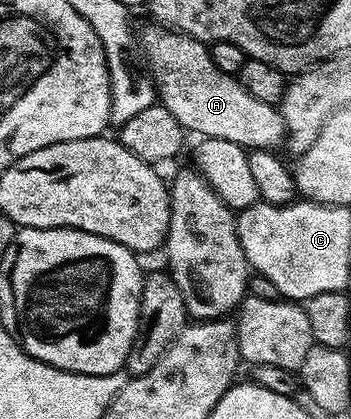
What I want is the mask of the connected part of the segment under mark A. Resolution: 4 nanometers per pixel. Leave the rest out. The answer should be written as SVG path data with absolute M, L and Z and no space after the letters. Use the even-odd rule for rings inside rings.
M150 26L137 35L141 59L155 84L158 102L177 117L184 132L233 141L233 145L256 151L284 146L287 130L276 104L257 101L236 76L221 73L213 65L208 44L169 27Z

